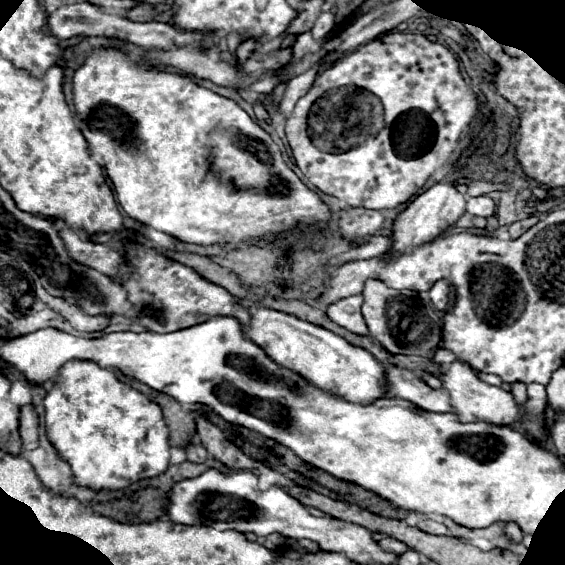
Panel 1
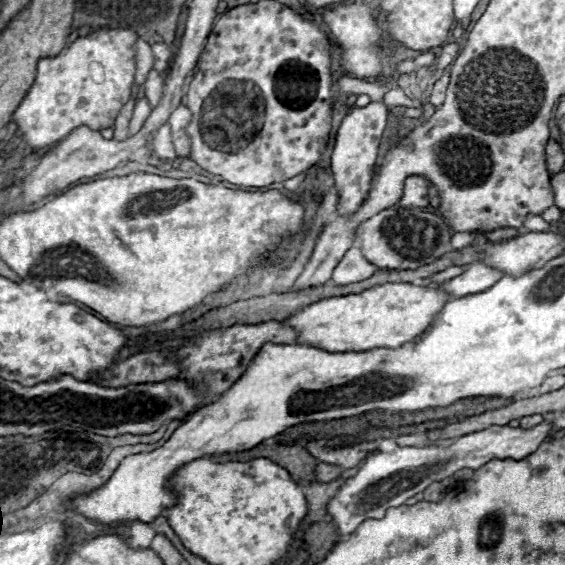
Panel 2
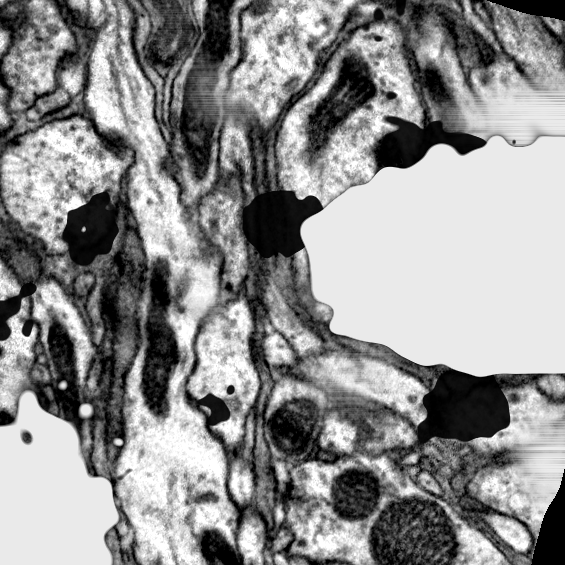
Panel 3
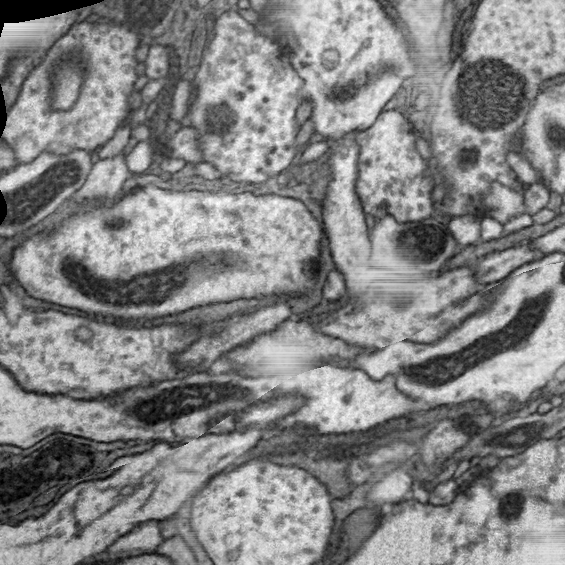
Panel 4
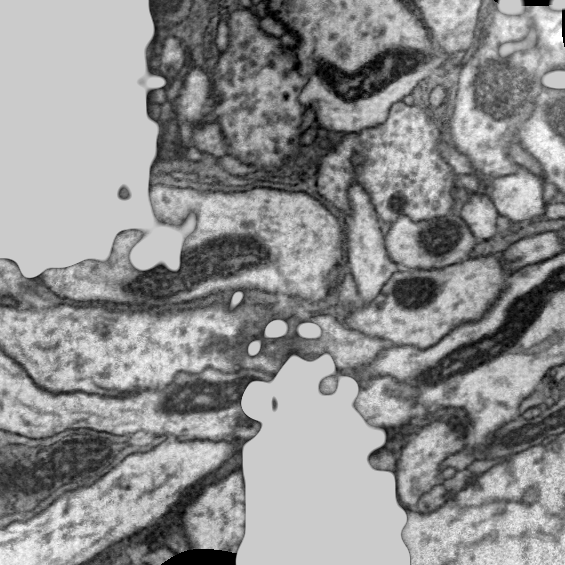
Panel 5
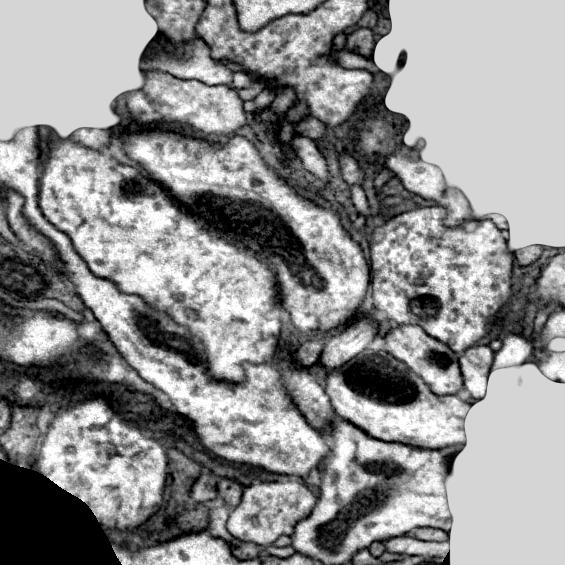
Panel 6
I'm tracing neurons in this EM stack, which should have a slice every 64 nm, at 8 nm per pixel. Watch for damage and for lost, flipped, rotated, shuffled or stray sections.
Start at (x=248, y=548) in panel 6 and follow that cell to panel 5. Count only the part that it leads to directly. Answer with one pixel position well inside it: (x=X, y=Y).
(x=434, y=499)

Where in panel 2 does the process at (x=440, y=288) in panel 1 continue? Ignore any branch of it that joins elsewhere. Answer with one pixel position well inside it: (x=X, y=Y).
(x=415, y=196)

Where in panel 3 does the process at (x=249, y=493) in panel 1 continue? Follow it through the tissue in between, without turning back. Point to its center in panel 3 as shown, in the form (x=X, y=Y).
(x=66, y=339)

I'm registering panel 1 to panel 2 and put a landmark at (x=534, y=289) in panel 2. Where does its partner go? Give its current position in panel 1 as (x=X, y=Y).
(x=478, y=441)

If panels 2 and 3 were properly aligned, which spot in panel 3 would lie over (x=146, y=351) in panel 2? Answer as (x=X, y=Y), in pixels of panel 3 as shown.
(x=250, y=133)

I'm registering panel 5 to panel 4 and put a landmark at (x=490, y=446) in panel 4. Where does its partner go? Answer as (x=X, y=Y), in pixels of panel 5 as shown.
(x=477, y=451)

